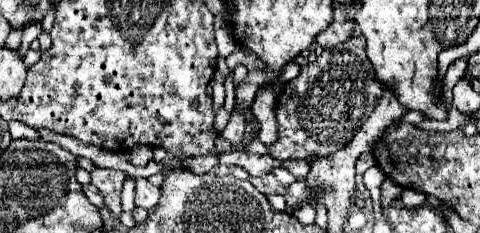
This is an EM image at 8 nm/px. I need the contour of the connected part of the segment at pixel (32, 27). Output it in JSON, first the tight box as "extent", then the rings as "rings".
{"extent":[18,24,42,57],"rings":[[[28,24],[23,31],[21,45],[18,48],[19,54],[24,57],[29,49],[31,42],[37,39],[42,30],[41,24]]]}

